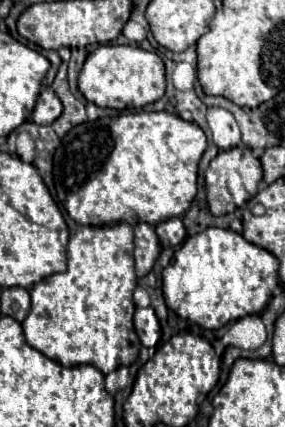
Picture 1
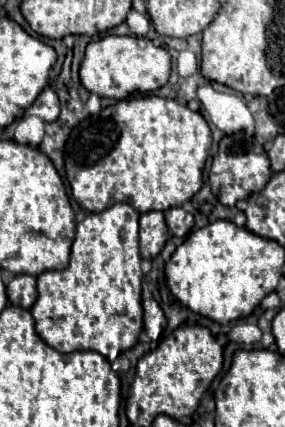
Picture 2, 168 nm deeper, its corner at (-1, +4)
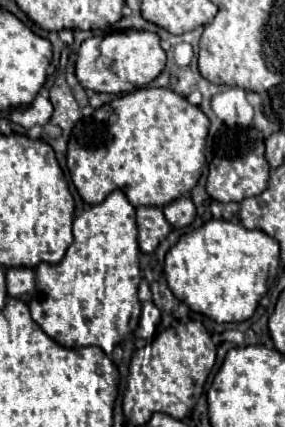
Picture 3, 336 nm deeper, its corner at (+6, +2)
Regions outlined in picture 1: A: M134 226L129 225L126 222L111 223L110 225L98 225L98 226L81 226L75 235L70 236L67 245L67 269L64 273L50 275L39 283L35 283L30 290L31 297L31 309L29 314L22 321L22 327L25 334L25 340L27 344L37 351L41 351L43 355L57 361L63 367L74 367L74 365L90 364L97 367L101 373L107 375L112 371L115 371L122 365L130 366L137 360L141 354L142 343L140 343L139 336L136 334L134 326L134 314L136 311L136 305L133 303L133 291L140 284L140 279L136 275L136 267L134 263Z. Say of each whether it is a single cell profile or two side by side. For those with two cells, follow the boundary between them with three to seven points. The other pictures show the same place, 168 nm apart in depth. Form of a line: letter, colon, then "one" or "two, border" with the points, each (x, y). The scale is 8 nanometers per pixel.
A: one

